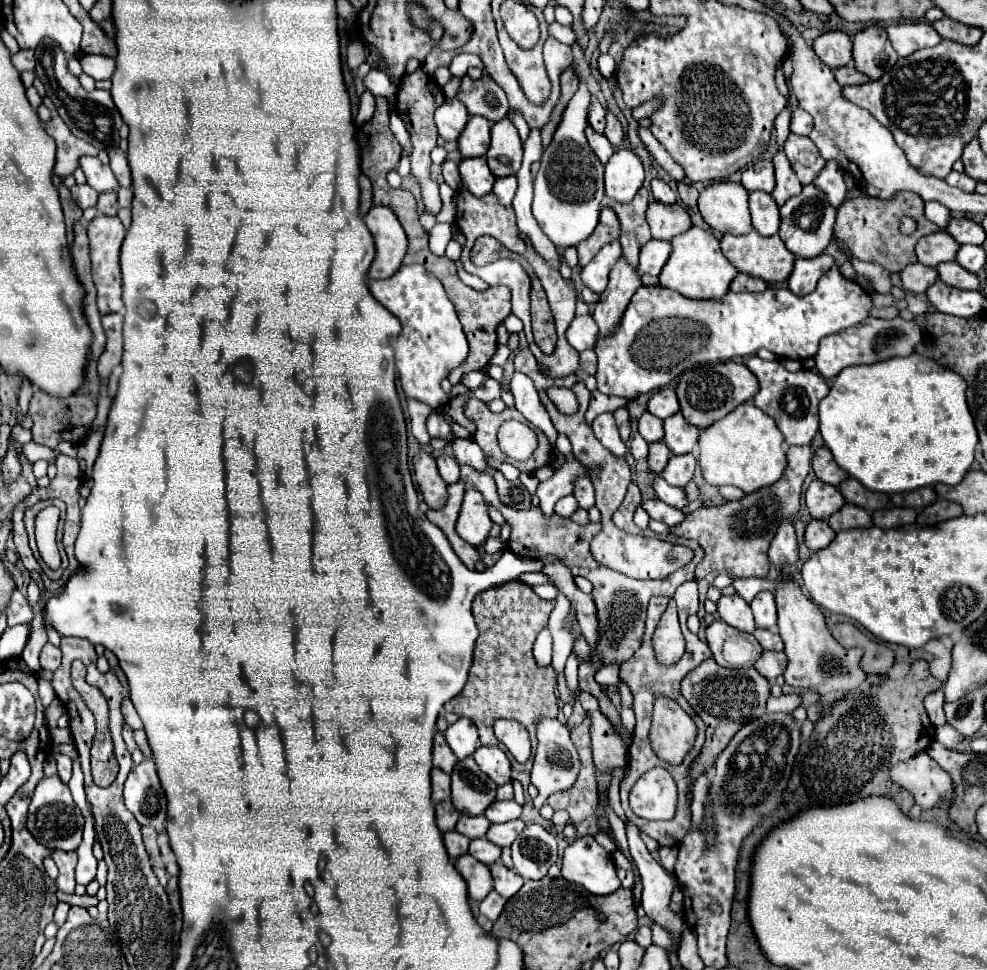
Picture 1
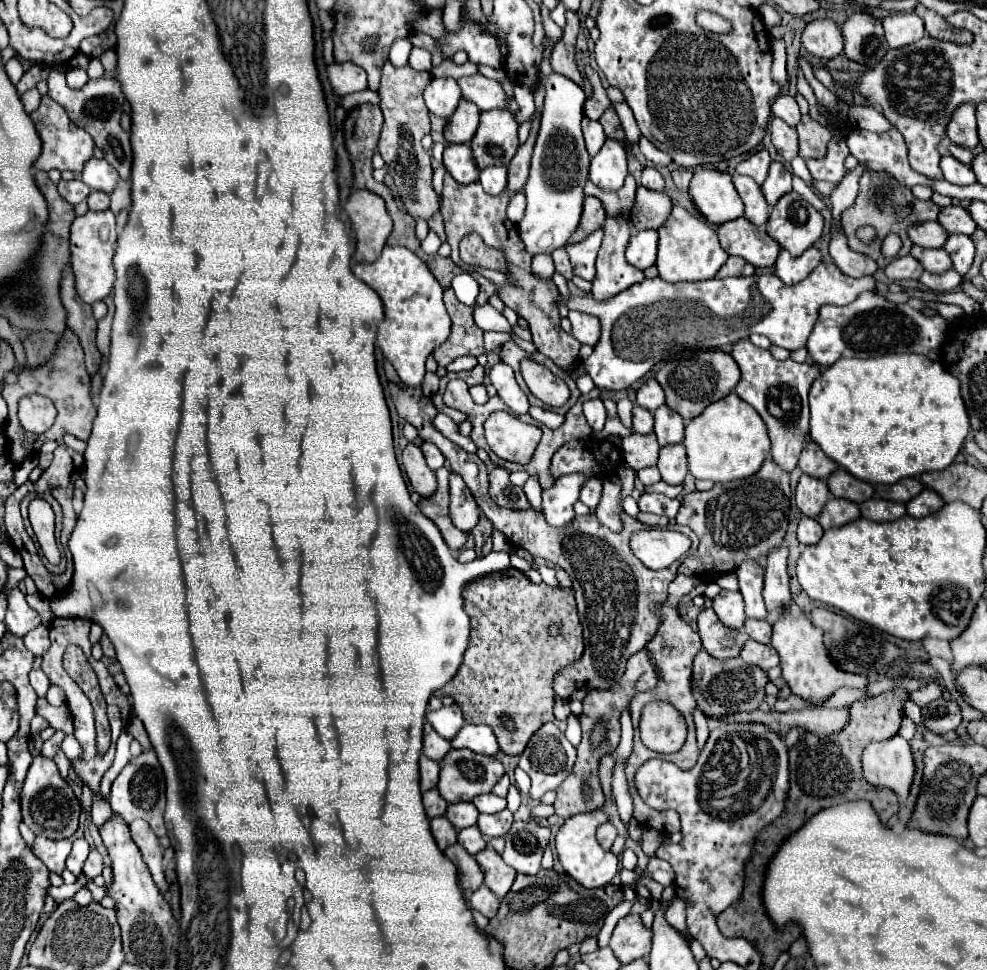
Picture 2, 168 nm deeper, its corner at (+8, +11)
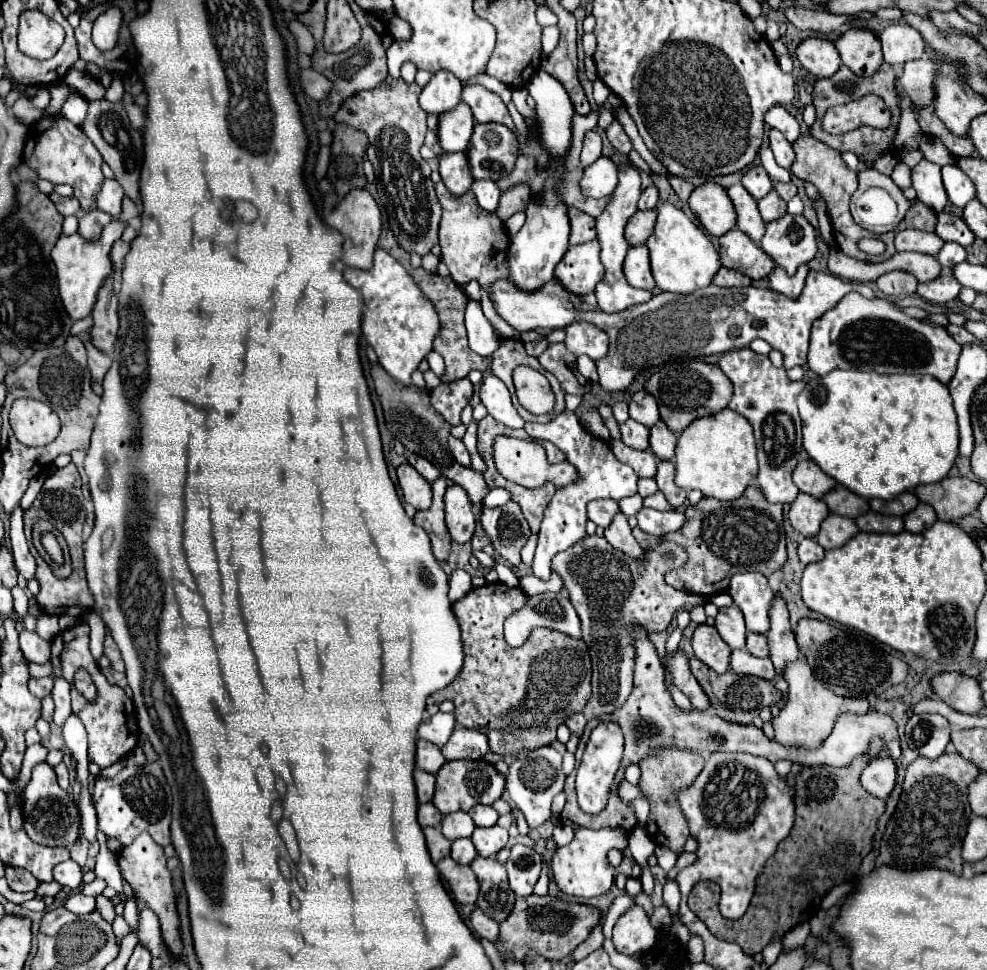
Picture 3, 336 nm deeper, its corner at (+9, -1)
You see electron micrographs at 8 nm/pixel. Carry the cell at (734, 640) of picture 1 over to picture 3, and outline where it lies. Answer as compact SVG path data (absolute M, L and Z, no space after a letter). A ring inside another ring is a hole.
M700 624L692 636L692 648L694 648L694 656L698 656L714 672L724 674L730 670L730 666L728 666L730 648L726 646L726 642L722 642L722 638L714 626Z

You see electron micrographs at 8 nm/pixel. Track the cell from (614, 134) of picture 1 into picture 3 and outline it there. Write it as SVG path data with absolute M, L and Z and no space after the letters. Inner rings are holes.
M612 122L608 128L606 128L606 136L610 140L610 144L622 152L622 154L628 154L632 150L632 142L630 138L626 136L626 132L622 130L622 126L618 126L618 122Z

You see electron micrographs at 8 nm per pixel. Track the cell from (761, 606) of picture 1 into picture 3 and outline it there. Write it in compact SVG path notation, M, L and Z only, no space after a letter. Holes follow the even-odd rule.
M762 572L734 574L728 586L728 594L734 598L734 604L742 610L746 618L746 628L750 632L766 634L770 630L768 612L772 608L774 590L770 588L768 578Z

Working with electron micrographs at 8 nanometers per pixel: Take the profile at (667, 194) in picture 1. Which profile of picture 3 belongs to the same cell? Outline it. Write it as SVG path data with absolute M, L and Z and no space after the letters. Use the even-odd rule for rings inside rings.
M652 184L642 190L642 196L638 200L638 210L654 210L658 204L658 188Z

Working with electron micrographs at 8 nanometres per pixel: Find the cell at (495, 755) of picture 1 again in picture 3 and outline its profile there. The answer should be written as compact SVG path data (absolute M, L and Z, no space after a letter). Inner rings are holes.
M456 726L450 740L440 750L446 760L460 760L460 758L480 760L486 752L490 752L486 734L478 730L468 730L464 726Z

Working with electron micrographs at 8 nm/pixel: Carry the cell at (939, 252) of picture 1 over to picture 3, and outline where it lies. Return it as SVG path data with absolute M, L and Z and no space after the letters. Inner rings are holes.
M902 230L894 238L894 246L898 252L912 250L912 252L936 256L938 250L942 248L942 244L944 244L942 238L938 238L932 232L922 232L922 230Z

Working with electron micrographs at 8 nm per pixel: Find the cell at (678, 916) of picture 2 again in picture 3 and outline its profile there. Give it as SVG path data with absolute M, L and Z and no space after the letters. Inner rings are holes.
M670 880L670 882L666 882L666 886L664 886L664 902L666 902L666 906L668 906L672 912L678 912L680 890L678 890L678 884L676 884L676 880Z

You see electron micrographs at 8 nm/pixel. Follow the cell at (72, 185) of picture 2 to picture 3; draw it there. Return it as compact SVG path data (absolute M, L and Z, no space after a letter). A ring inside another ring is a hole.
M52 192L52 194L50 194L50 200L54 202L54 206L58 208L58 212L60 212L62 216L78 216L78 214L80 214L80 210L78 210L78 200L76 200L74 196L64 198L64 196L58 196L56 192Z

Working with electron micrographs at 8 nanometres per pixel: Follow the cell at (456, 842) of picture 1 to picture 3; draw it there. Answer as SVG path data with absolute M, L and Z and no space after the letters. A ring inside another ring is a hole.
M424 828L424 836L426 836L426 846L434 864L450 854L452 842L446 836L442 836L438 828Z

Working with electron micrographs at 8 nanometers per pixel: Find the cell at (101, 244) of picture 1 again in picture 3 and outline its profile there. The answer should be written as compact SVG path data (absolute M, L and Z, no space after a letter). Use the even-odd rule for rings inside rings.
M112 220L110 226L104 228L102 238L98 242L86 242L80 238L80 234L72 236L60 236L54 250L52 250L52 260L56 264L56 276L58 276L58 288L60 288L60 298L70 314L72 320L82 320L90 316L92 306L96 302L96 294L104 282L104 278L110 274L112 264L108 258L108 252L112 244L122 236L126 228L126 222L122 220Z

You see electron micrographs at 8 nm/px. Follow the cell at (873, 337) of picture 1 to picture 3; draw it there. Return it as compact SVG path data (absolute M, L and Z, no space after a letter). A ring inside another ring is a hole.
M850 292L814 322L808 366L820 376L836 368L878 374L930 374L948 386L956 372L960 352L960 344L942 326L910 318L886 298L866 300L858 292Z

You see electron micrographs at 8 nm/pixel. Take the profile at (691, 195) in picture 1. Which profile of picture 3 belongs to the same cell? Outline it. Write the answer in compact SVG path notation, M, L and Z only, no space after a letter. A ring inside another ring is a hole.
M670 178L670 184L672 184L674 192L678 194L678 198L680 198L682 202L686 202L686 200L688 200L688 196L690 196L690 192L694 190L694 186L692 186L690 182L682 180L682 178Z

